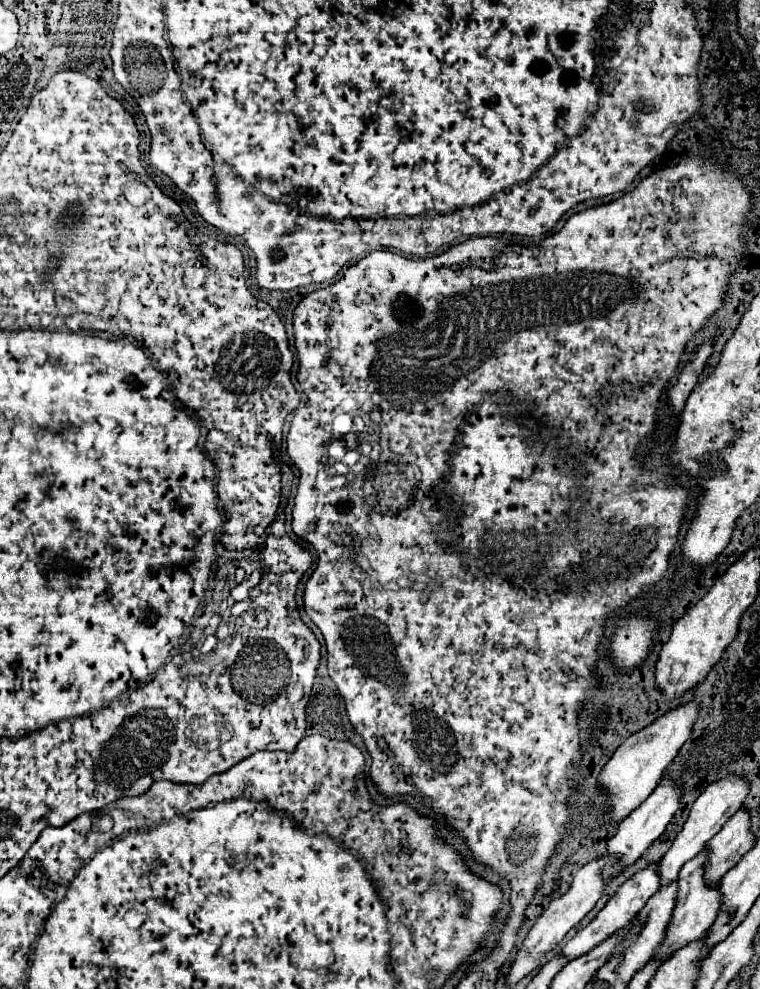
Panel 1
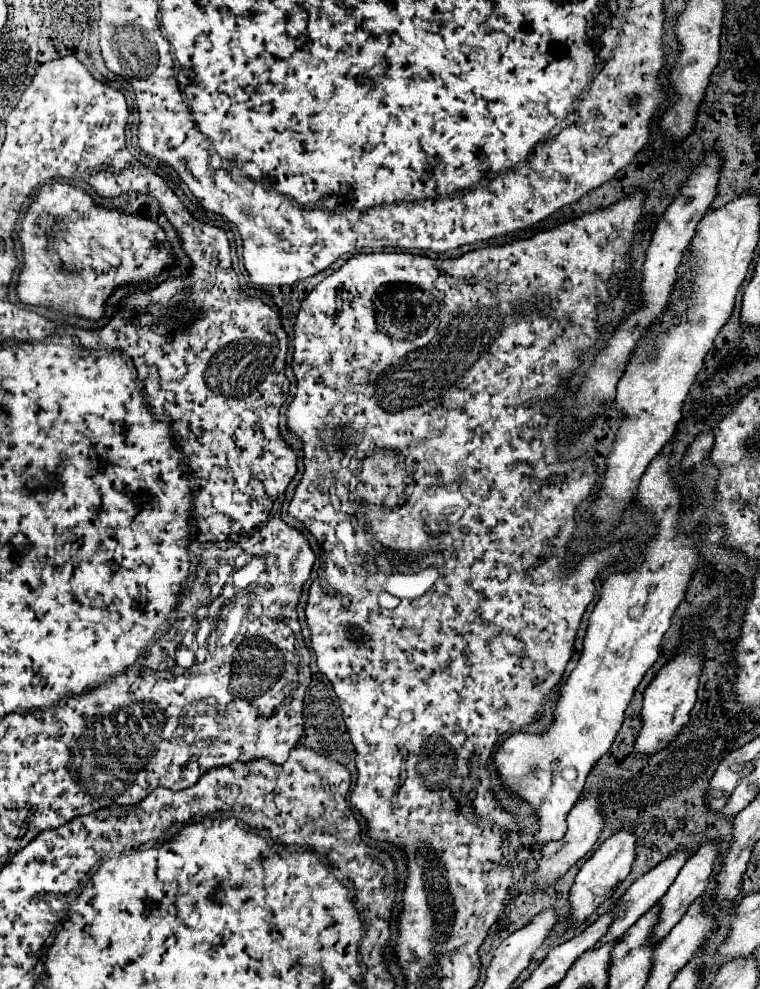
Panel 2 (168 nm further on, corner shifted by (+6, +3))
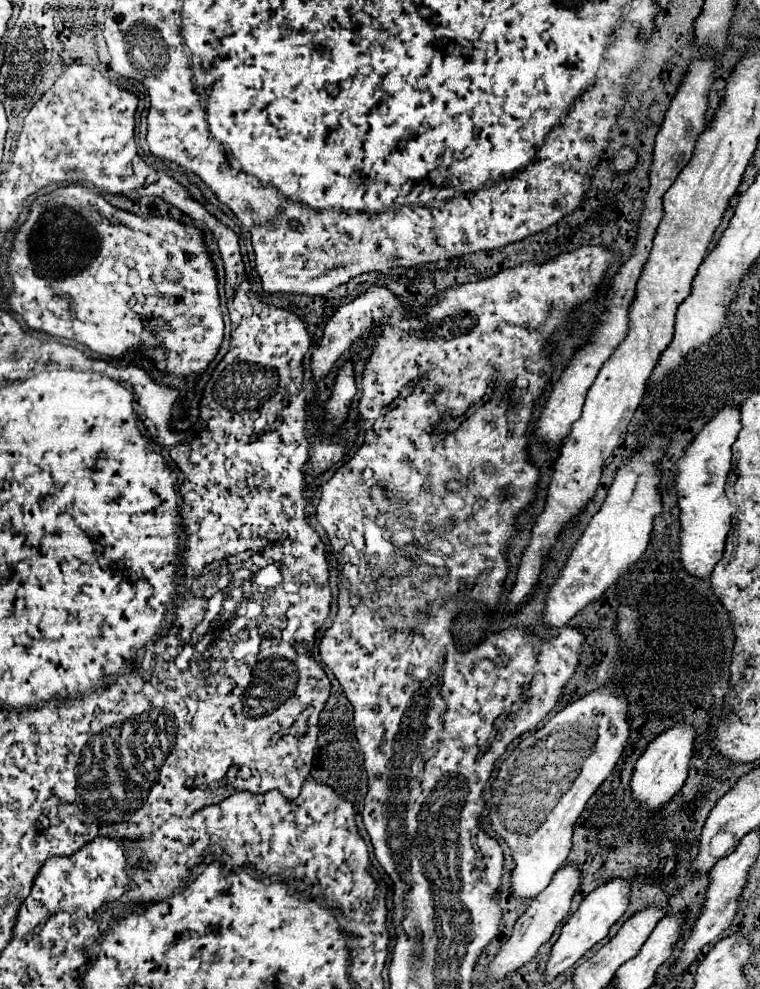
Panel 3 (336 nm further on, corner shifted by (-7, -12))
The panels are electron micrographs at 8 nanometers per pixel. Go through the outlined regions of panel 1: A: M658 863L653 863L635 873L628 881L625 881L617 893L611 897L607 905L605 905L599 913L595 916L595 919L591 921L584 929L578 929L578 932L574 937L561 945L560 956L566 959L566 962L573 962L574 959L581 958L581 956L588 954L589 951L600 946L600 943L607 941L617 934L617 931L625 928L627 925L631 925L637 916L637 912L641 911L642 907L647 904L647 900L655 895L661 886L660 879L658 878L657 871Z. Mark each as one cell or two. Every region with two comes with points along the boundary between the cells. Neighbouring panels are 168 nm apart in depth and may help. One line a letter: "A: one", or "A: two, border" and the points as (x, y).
A: one

